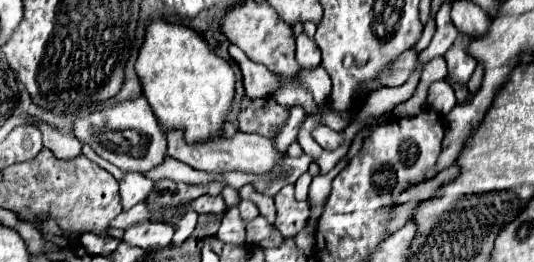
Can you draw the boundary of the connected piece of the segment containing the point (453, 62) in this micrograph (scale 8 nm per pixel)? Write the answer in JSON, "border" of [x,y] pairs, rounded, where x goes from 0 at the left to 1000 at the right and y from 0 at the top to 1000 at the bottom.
{"border":[[[861,134],[858,156],[831,210],[835,240],[839,240],[835,309],[843,324],[873,324],[891,263],[891,233],[880,225],[880,210],[873,210],[873,195],[865,195],[865,164],[880,164],[880,141]]]}

